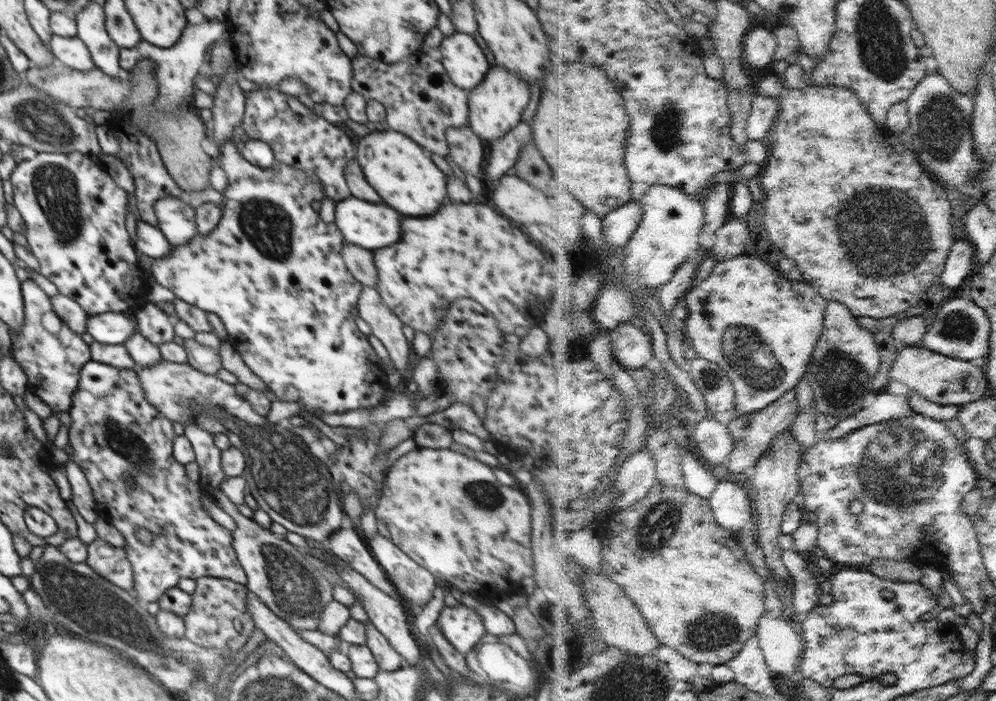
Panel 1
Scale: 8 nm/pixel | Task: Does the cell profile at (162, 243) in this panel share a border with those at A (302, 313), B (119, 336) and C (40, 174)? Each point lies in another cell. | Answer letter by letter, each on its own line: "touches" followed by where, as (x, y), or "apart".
A: touches (165, 255)
B: apart
C: touches (135, 248)

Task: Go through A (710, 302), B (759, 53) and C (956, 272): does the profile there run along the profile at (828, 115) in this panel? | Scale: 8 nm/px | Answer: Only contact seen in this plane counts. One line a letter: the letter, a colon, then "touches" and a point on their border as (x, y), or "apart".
A: touches (816, 290)
B: apart
C: touches (947, 259)

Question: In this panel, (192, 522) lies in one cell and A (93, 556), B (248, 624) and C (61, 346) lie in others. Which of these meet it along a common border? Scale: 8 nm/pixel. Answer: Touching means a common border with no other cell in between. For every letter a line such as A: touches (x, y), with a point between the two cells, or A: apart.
A: touches (131, 569)
B: touches (221, 578)
C: touches (77, 384)

